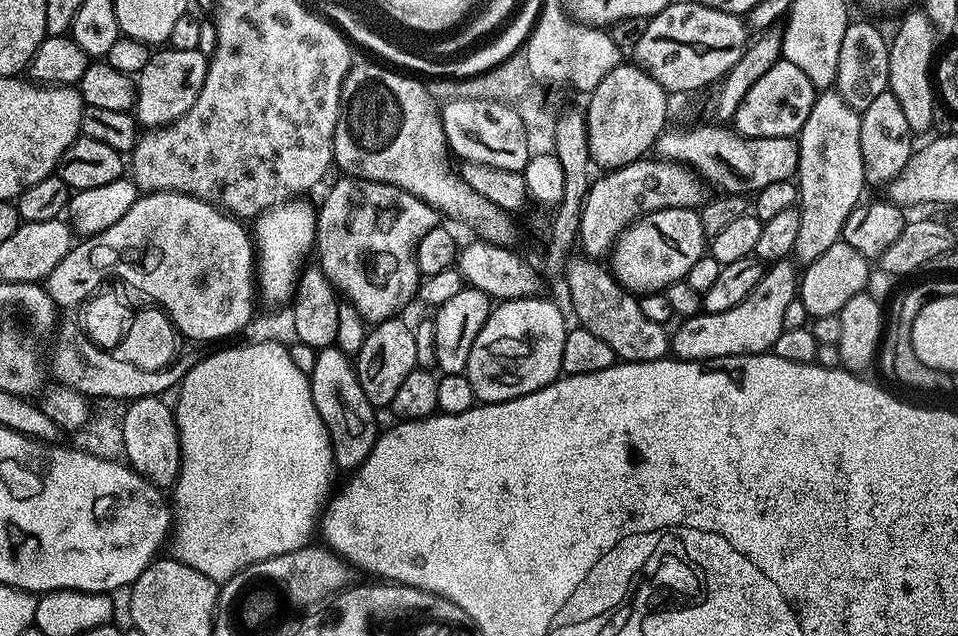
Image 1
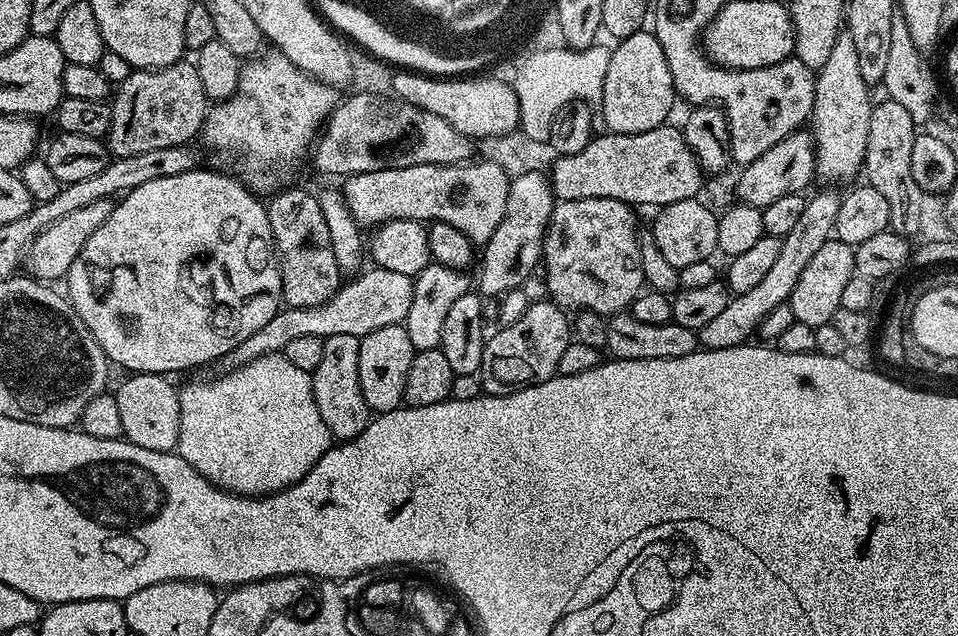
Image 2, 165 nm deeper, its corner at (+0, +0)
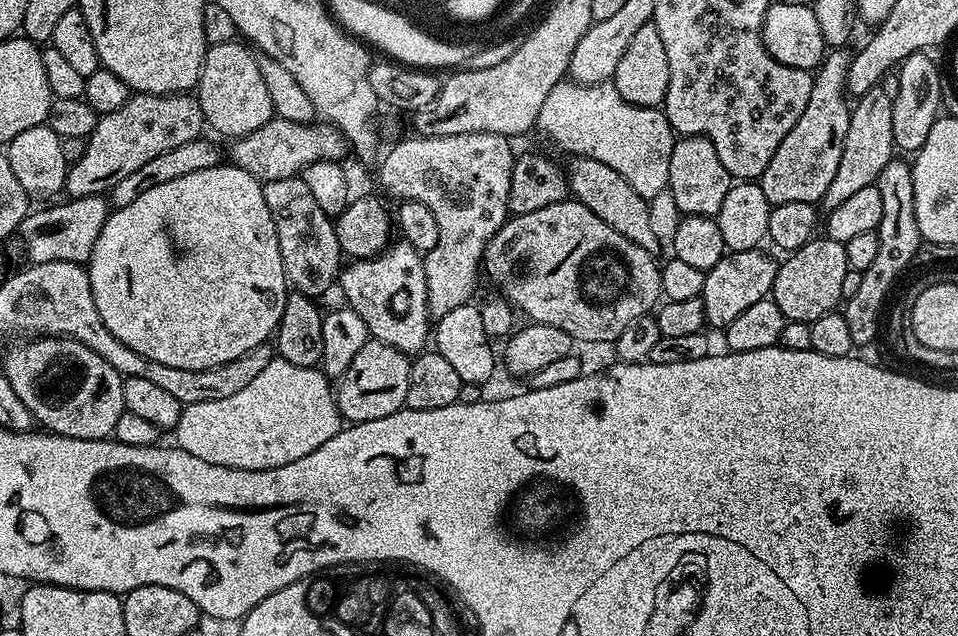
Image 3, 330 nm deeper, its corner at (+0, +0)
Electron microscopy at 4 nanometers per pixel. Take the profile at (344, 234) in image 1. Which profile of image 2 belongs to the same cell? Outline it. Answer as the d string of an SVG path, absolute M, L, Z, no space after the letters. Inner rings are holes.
M476 158L471 162L454 165L416 165L405 168L374 170L373 173L347 177L342 186L345 202L359 225L377 227L392 220L419 220L435 222L441 220L450 226L456 224L480 224L480 246L498 230L502 214L506 214L506 198L510 177L495 160Z

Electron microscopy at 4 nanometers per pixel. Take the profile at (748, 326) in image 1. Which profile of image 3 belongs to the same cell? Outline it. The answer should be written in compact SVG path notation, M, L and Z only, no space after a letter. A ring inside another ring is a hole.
M883 87L872 88L851 105L846 130L846 142L842 146L842 158L838 162L838 171L830 190L826 190L822 201L825 213L834 211L846 198L851 198L857 190L875 184L882 170L894 159L894 114L892 96L883 92Z

